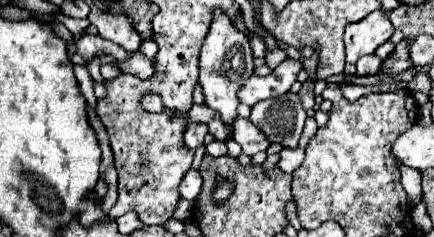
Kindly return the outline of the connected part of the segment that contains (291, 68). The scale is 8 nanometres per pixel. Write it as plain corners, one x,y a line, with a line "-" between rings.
286,59
266,77
252,75
250,81
246,81
246,85
242,85
242,89
238,91
240,103
254,107
258,101
272,99
272,97
288,93
292,83
296,81
296,75
300,69
302,69
300,61

